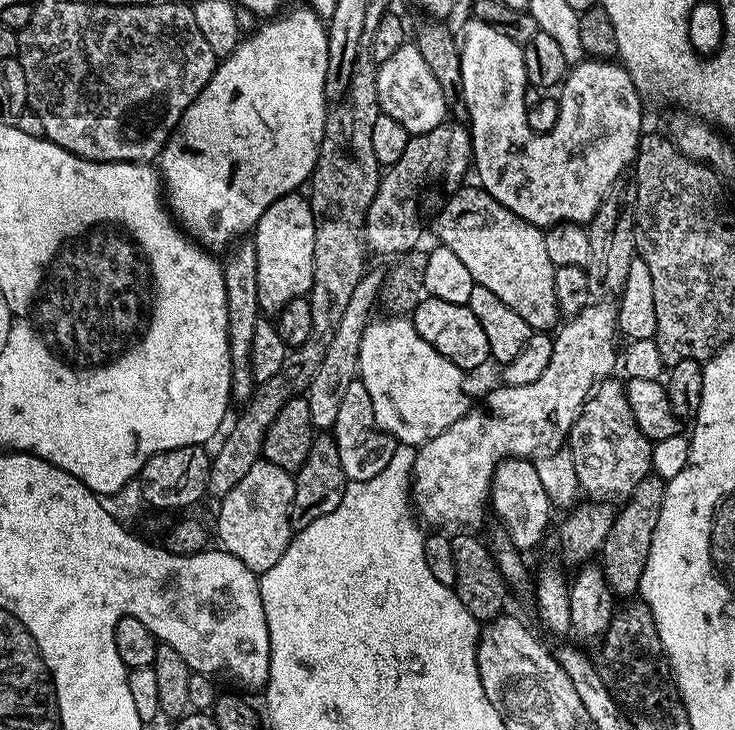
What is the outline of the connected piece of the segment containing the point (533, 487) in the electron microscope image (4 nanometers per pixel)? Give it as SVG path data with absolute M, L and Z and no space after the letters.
M509 458L497 466L492 479L490 508L496 511L508 531L507 539L518 550L536 548L543 542L544 531L548 528L548 515L554 512L554 505L538 478L538 470L528 458Z

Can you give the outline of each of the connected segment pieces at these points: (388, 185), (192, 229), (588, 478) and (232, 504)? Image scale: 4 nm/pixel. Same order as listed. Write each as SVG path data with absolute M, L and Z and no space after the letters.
M445 122L434 126L434 130L426 130L417 136L409 135L406 150L402 150L402 158L398 162L387 165L381 175L380 185L374 194L374 202L370 202L370 210L366 214L364 223L364 243L369 249L381 252L387 258L395 257L401 252L411 252L420 240L420 220L416 217L416 195L423 184L431 180L441 180L448 190L455 190L465 183L464 175L470 172L474 161L472 159L472 134L463 123Z
M311 7L290 8L281 11L275 18L265 19L255 34L241 39L240 45L229 56L223 57L217 63L210 82L206 82L198 98L194 98L192 105L184 111L182 118L176 124L176 129L172 131L172 136L164 143L164 148L160 151L158 171L167 207L185 233L202 248L217 250L216 248L225 247L224 249L227 249L237 238L247 237L255 229L258 218L262 218L266 206L270 206L270 202L278 202L278 198L293 195L302 181L311 177L316 165L324 133L324 123L329 114L324 95L326 66L328 65L328 29L325 21L318 13L312 11Z
M609 378L593 388L566 437L573 454L580 492L596 502L623 502L652 472L653 441L638 430L630 410L625 381Z
M261 458L250 471L219 501L220 513L216 516L216 532L220 535L223 551L234 554L245 566L257 574L270 570L282 554L286 554L292 541L292 506L296 493L293 473L274 466L274 462Z

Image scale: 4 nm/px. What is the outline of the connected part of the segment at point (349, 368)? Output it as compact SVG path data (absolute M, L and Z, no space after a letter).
M365 271L364 277L358 282L358 287L355 288L353 296L350 297L350 303L347 304L345 312L342 313L342 323L338 325L338 330L334 330L334 338L330 338L330 346L326 346L326 354L322 357L322 366L318 366L306 393L313 429L335 429L342 397L346 394L346 386L350 386L350 382L358 379L360 370L358 354L362 346L362 334L370 322L368 310L372 304L374 306L377 303L383 281L383 271Z

